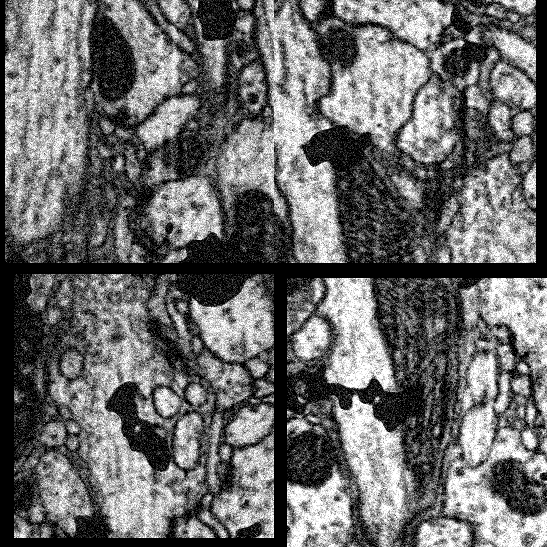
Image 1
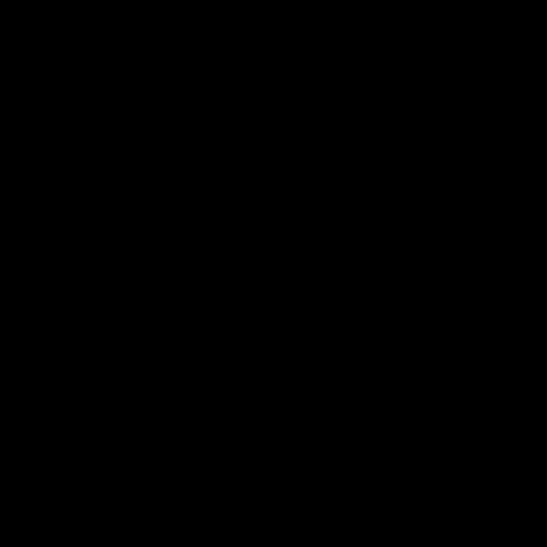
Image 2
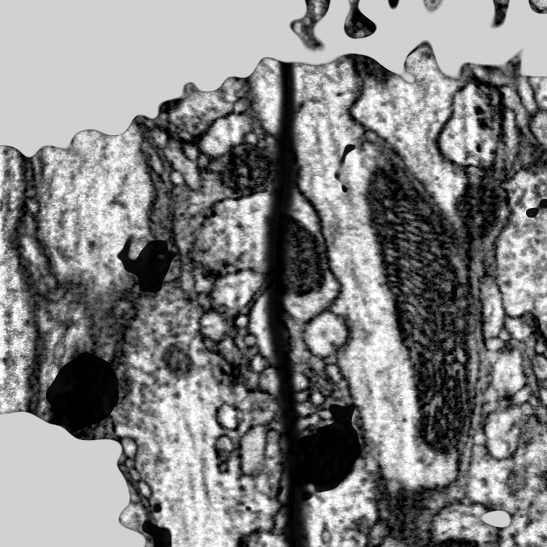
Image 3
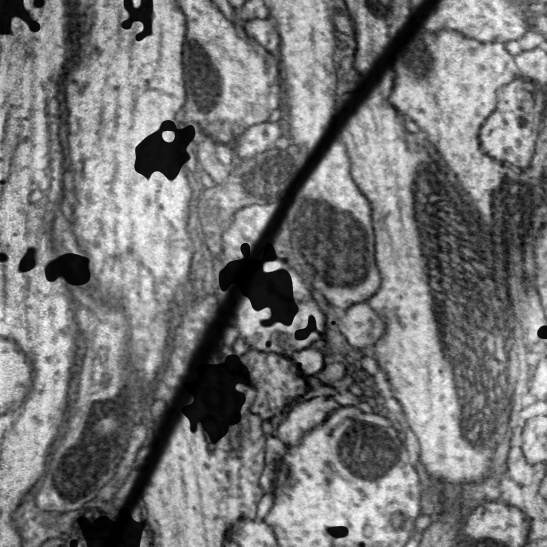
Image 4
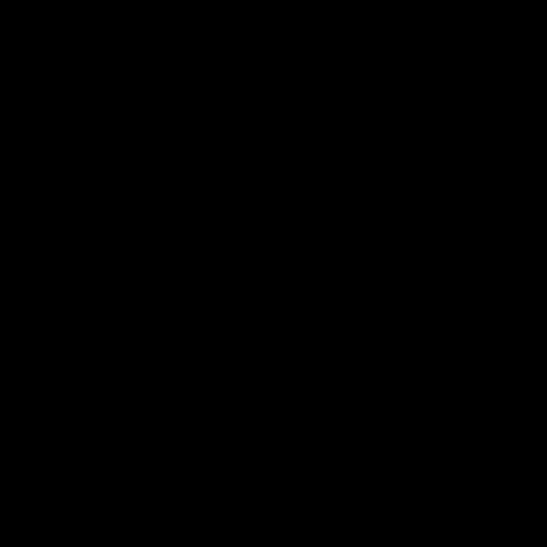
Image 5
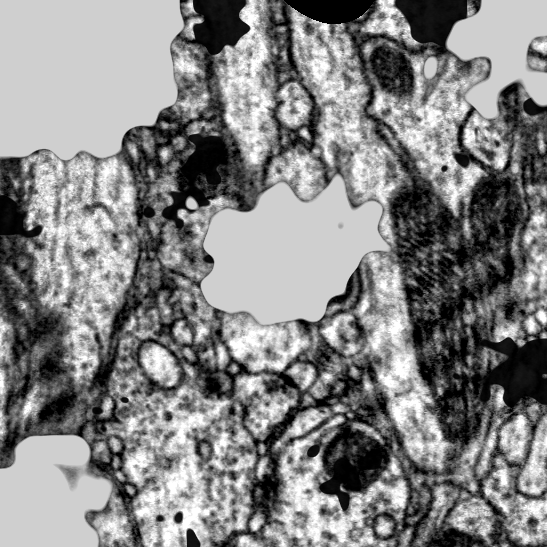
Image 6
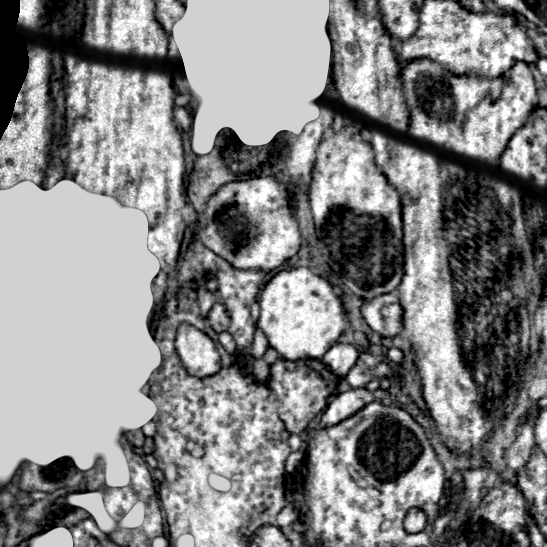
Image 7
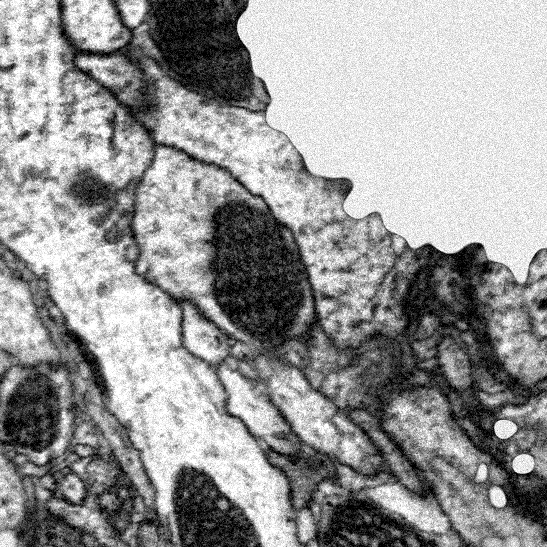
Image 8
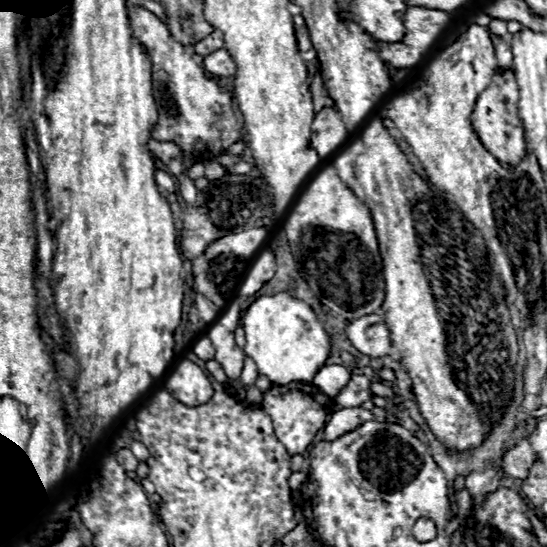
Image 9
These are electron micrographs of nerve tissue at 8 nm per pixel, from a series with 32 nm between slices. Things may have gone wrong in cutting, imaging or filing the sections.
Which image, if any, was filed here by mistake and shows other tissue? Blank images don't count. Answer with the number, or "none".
8

